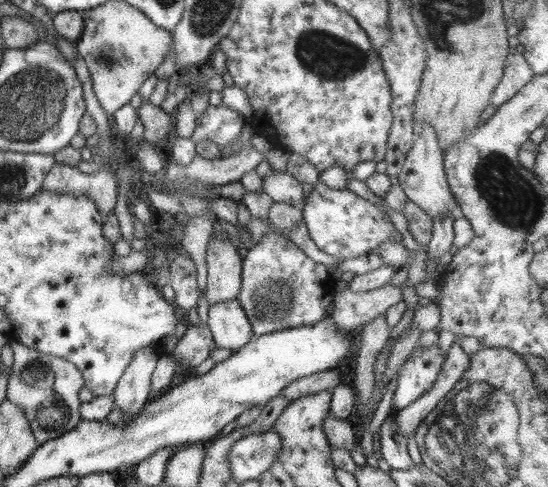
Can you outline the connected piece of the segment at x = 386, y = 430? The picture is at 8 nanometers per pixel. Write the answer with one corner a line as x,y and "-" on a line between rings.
392,403
392,410
389,416
379,428
380,434
380,452
382,458
388,462
392,469
410,470
412,459
408,455
406,437
396,428
394,417
396,417
396,406

